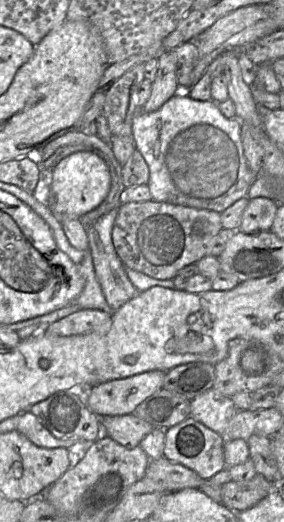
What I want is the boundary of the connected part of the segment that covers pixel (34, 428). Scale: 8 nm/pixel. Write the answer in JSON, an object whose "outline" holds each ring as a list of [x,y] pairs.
{"outline":[[[30,411],[20,415],[16,430],[38,447],[69,449],[78,439],[58,439],[48,431]]]}

